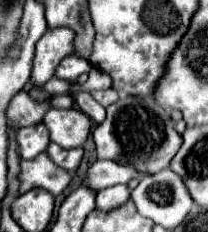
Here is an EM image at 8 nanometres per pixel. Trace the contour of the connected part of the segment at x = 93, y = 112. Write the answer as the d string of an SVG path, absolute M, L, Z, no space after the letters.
M79 91L79 93L71 93L71 97L79 103L79 107L81 107L81 111L83 113L87 113L93 121L97 121L97 123L101 123L103 119L105 119L105 109L87 93L87 91Z

